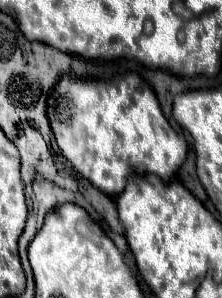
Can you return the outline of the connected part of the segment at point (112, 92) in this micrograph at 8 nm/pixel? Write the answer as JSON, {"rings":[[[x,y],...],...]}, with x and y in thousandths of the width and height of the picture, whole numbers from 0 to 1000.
{"rings":[[[599,242],[500,268],[284,248],[212,329],[212,396],[275,517],[338,577],[500,658],[554,644],[590,570],[752,604],[842,523],[842,483],[743,403],[698,309]]]}

